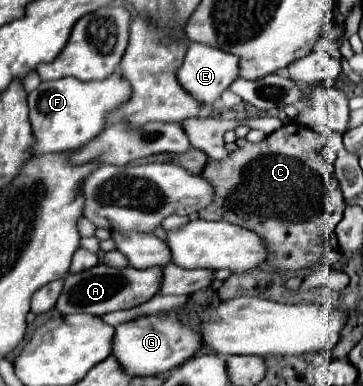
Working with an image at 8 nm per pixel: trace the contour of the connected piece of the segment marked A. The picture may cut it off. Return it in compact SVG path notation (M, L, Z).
M98 264L94 268L76 272L76 274L68 274L64 278L64 288L62 294L56 302L56 310L60 314L92 314L92 316L100 316L106 312L114 312L114 310L126 310L126 308L134 308L140 306L142 302L150 300L158 288L160 288L160 278L162 278L162 268L146 268L146 270L138 270L138 268L110 268L106 264Z

